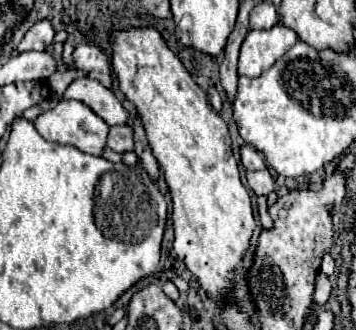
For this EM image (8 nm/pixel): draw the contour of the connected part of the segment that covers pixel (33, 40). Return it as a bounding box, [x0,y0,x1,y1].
[17,19,55,53]

